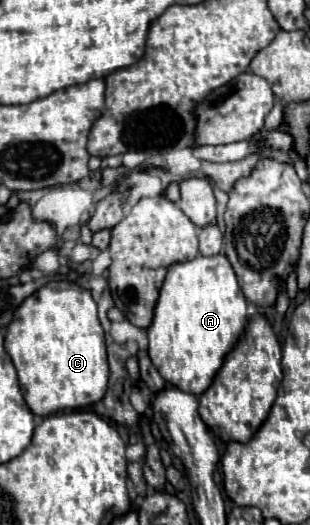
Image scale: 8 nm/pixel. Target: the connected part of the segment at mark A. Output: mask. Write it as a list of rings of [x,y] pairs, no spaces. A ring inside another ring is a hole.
[[[224,254],[172,264],[148,328],[150,360],[170,386],[200,396],[212,384],[224,358],[244,336],[246,324],[246,298]]]

